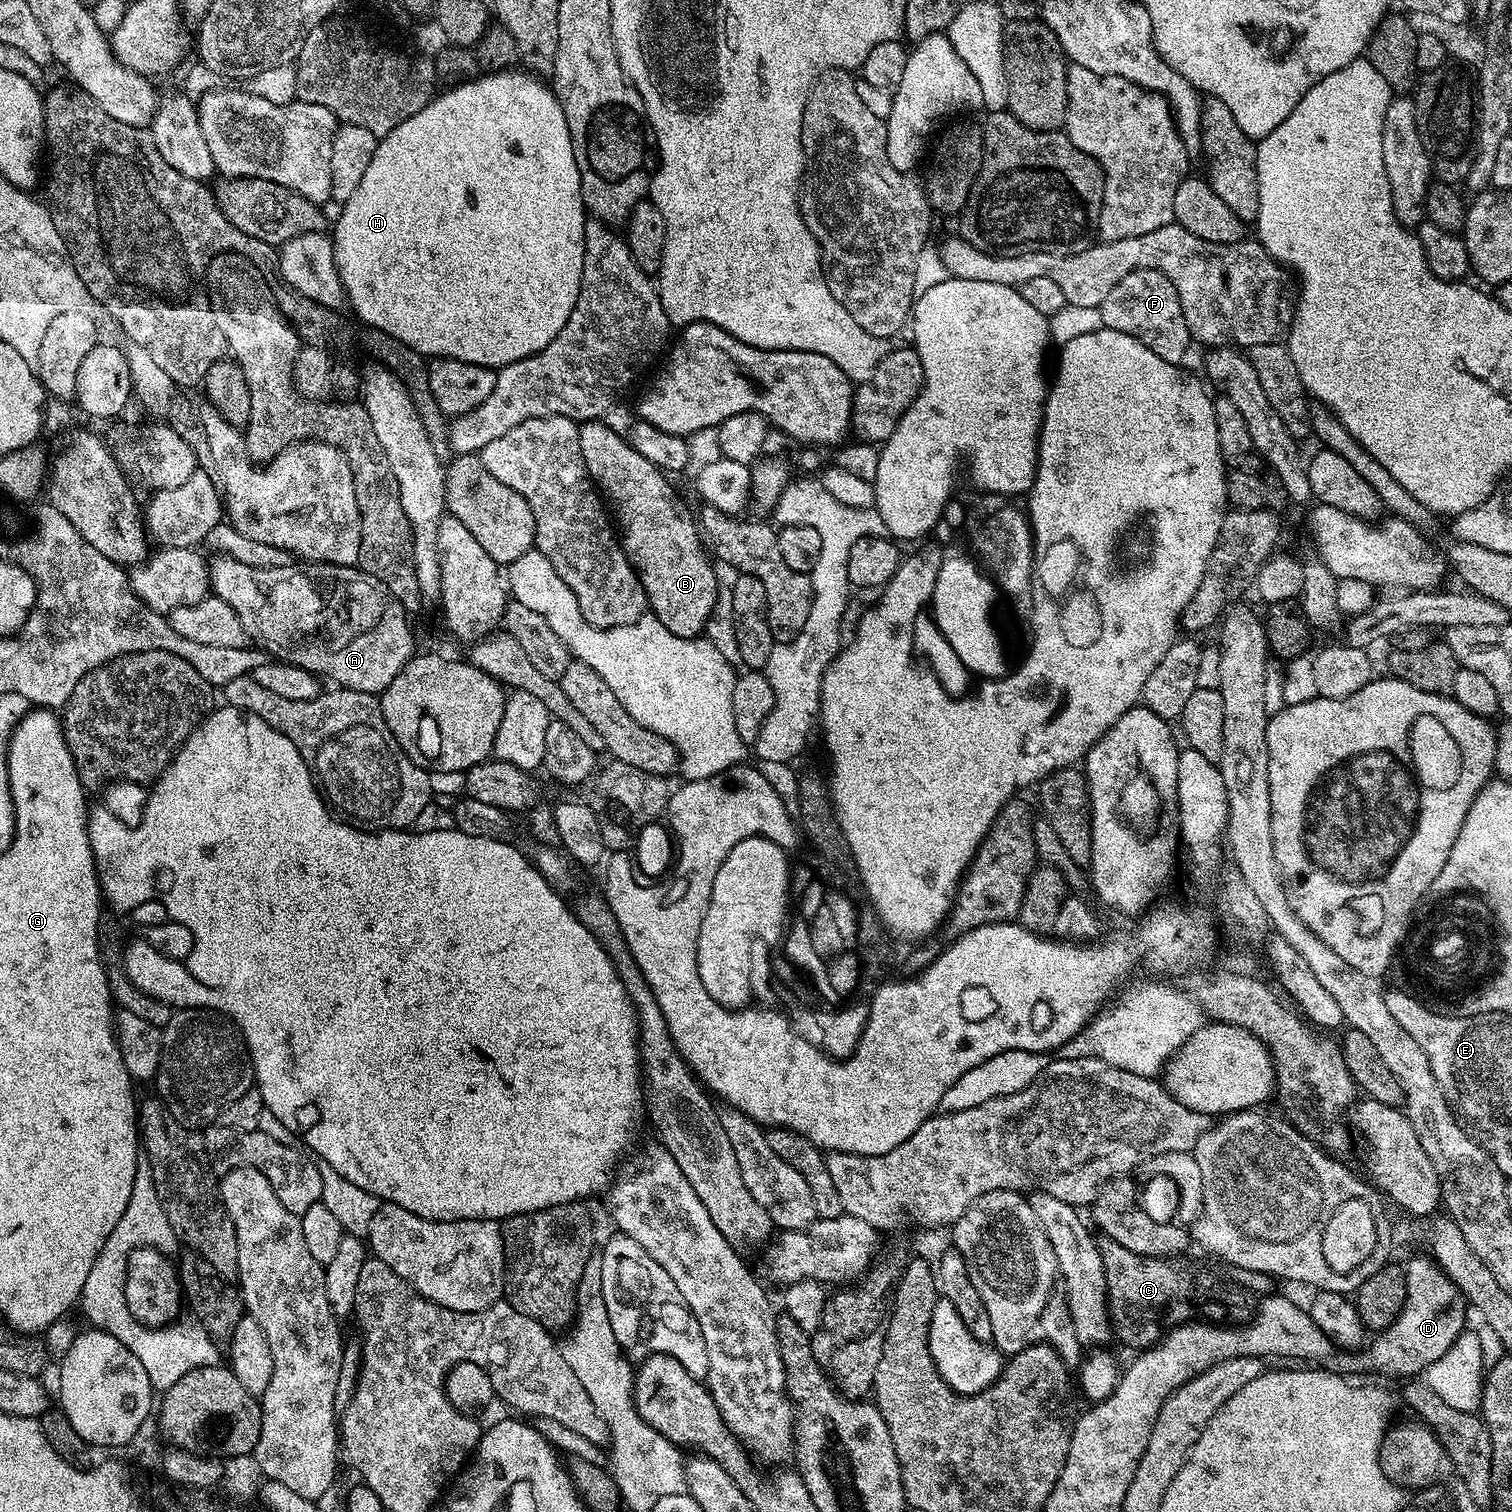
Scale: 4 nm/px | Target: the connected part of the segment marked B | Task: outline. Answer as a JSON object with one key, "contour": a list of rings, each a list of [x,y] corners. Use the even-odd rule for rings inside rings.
{"contour":[[[596,419],[586,420],[580,424],[580,449],[588,475],[598,485],[599,491],[609,501],[612,499],[616,503],[615,519],[618,524],[620,519],[624,552],[628,556],[628,561],[635,567],[640,577],[640,585],[648,595],[649,609],[674,634],[685,638],[699,637],[705,631],[714,610],[719,583],[715,580],[714,560],[712,556],[708,557],[709,549],[702,539],[697,517],[688,509],[687,502],[672,489],[671,482],[667,480],[669,477],[659,466],[644,458],[623,435],[620,437],[606,423],[608,422],[603,419]]]}

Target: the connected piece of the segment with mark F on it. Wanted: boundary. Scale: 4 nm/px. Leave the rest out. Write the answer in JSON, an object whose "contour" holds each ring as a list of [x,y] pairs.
{"contour":[[[1139,268],[1126,274],[1126,278],[1106,294],[1099,310],[1105,328],[1136,336],[1171,364],[1179,365],[1188,352],[1188,344],[1193,343],[1178,290],[1174,288],[1174,282],[1157,268]]]}

